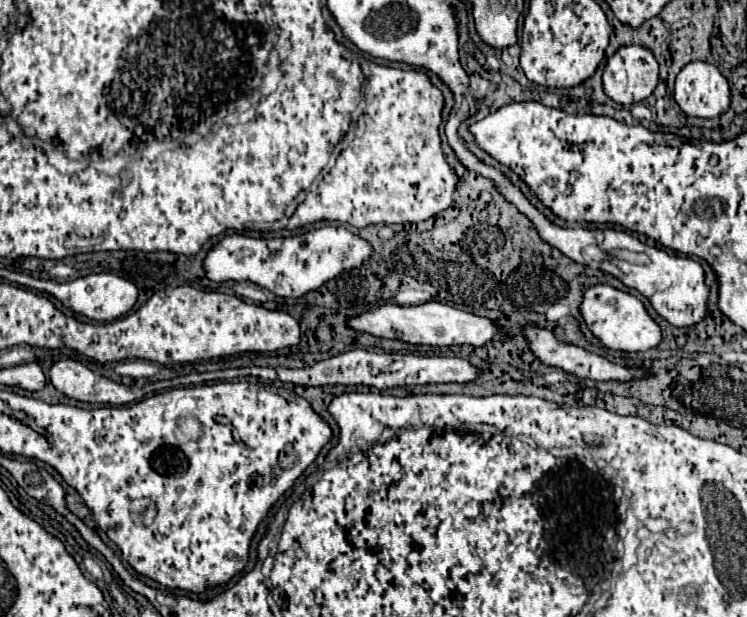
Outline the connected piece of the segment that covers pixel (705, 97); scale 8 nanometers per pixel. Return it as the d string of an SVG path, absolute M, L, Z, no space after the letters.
M693 61L677 75L675 101L689 117L715 119L729 111L731 89L715 65Z

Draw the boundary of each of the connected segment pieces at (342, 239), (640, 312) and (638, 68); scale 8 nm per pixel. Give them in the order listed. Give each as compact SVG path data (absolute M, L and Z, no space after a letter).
M327 225L295 237L253 239L247 235L227 235L217 243L207 259L205 271L213 281L253 281L259 287L273 291L279 297L301 297L307 291L319 289L325 281L337 277L341 271L361 267L371 257L371 245L345 227Z
M595 285L589 287L583 293L583 299L579 303L579 313L587 325L587 329L607 347L613 351L647 351L661 343L661 329L659 325L647 315L643 303L619 289L613 289L609 285Z
M621 47L605 65L603 89L619 105L639 103L653 93L659 79L657 67L647 47Z

